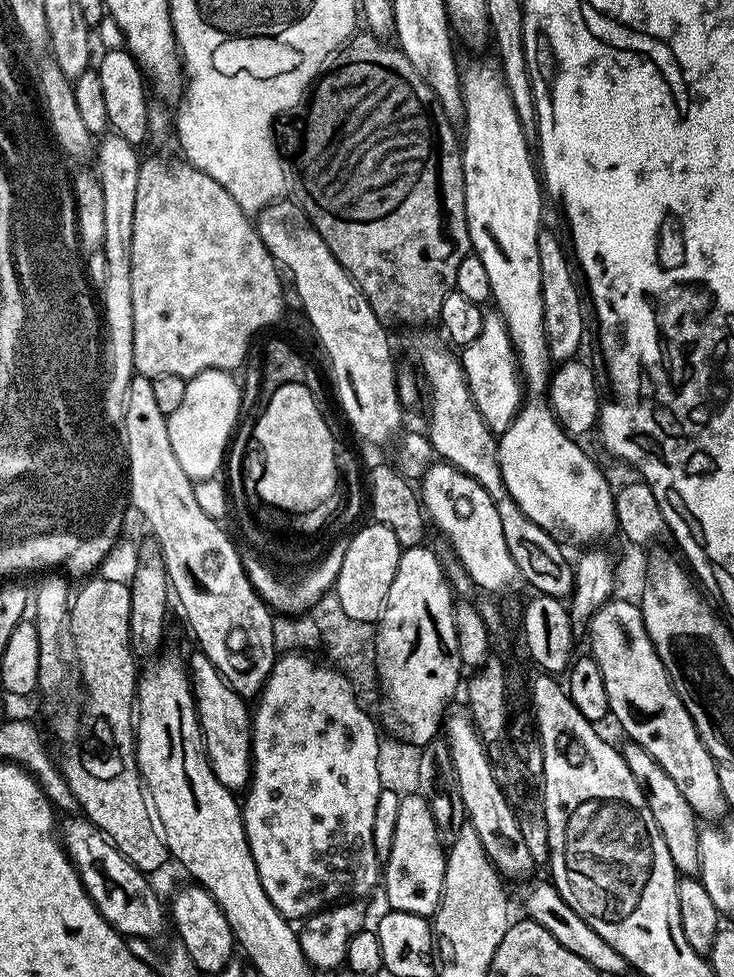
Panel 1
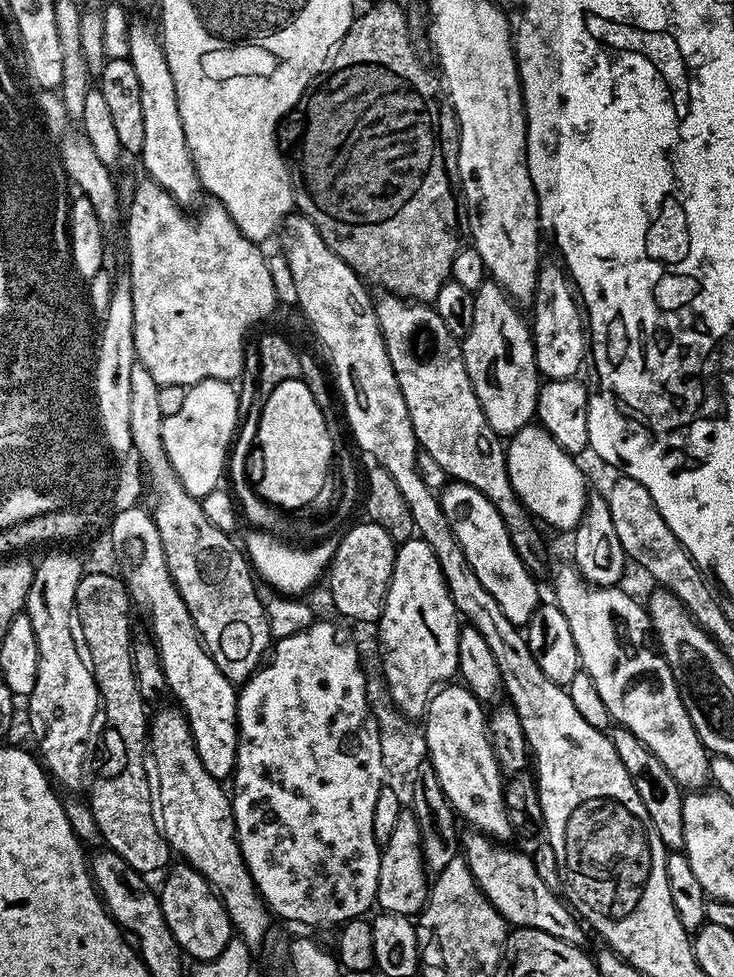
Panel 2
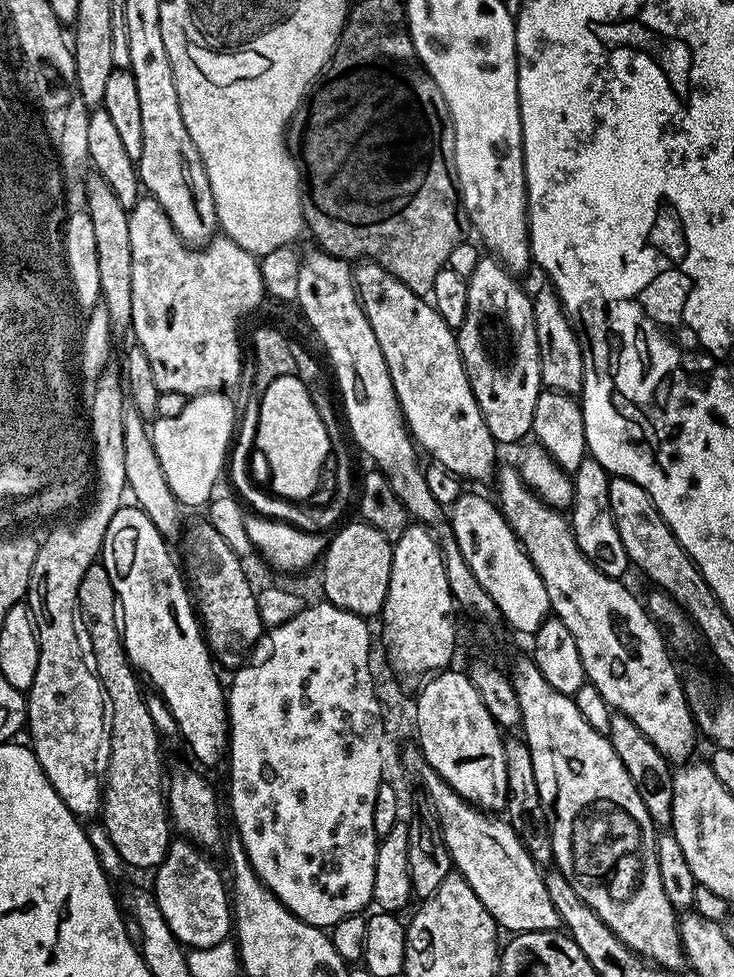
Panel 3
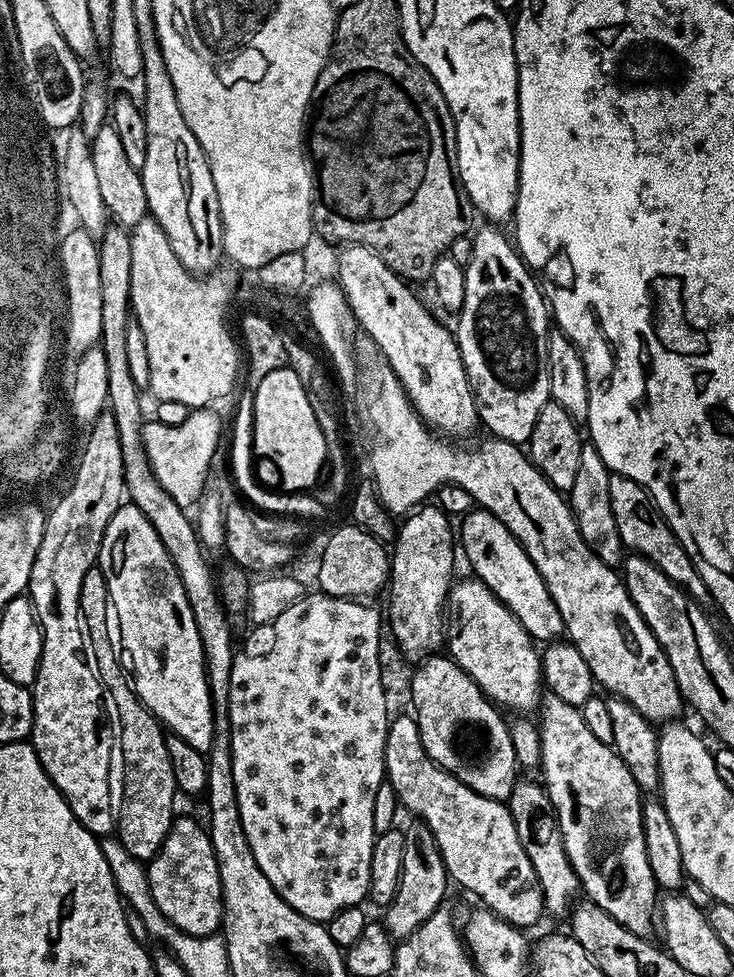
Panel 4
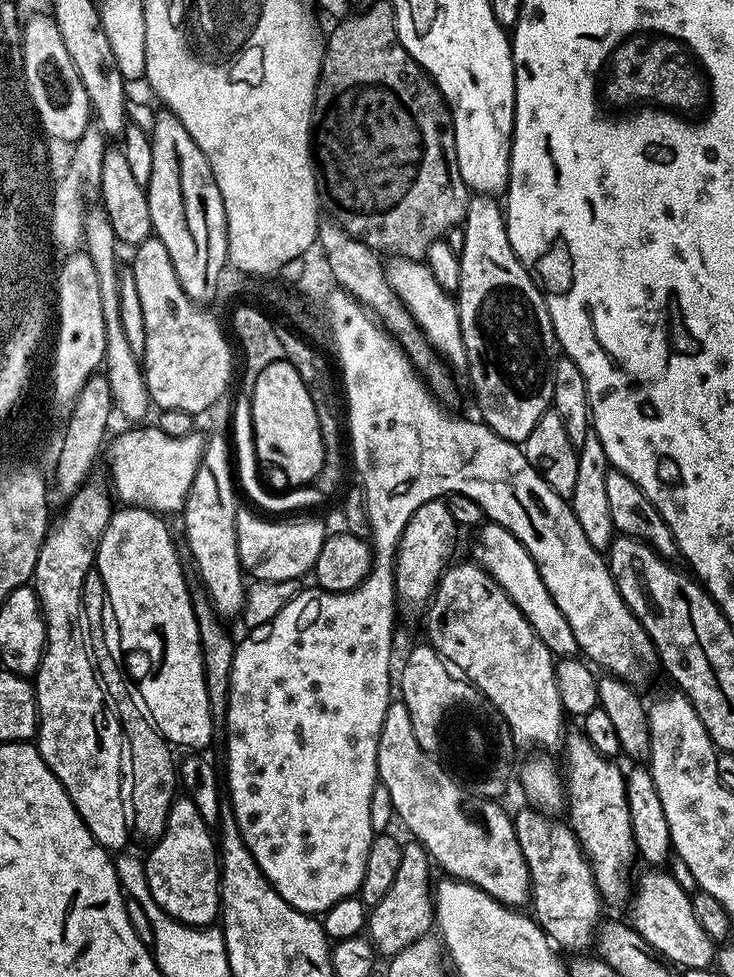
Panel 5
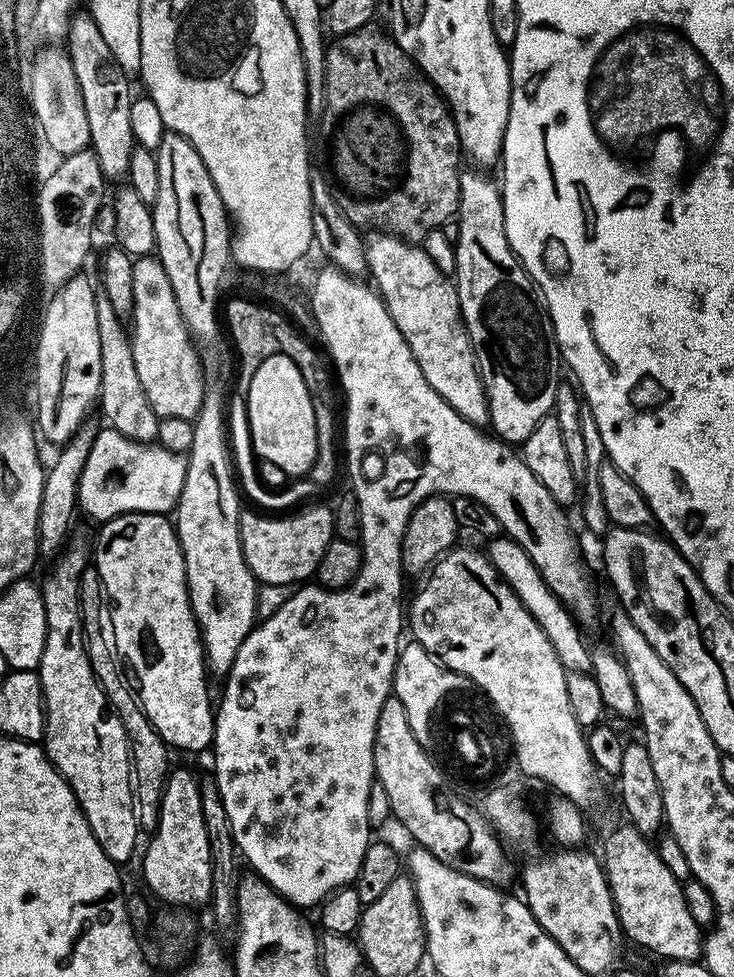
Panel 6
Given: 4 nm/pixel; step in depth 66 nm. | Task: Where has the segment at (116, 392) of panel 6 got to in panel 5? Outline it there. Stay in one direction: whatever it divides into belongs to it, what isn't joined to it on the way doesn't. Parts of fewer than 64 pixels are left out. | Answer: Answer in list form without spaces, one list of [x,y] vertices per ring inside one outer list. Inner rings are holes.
[[[102,208],[89,209],[84,220],[85,252],[94,263],[98,273],[99,293],[102,295],[103,324],[106,330],[106,350],[104,351],[103,371],[109,382],[113,407],[128,420],[129,423],[138,424],[145,418],[148,408],[151,407],[151,400],[148,388],[145,386],[144,375],[139,357],[133,354],[130,344],[126,339],[126,332],[121,326],[121,311],[118,300],[118,276],[119,263],[116,264],[116,248],[118,241],[110,226],[109,218]]]

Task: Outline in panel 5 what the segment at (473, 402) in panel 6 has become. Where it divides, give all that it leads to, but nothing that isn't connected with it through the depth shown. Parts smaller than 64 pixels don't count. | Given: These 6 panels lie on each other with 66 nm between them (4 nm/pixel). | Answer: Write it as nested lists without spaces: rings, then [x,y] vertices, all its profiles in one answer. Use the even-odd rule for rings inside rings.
[[[393,256],[384,265],[384,273],[398,298],[406,306],[406,310],[414,318],[420,333],[428,340],[428,345],[436,355],[453,369],[467,369],[468,355],[462,342],[462,326],[460,325],[460,306],[453,293],[442,290],[438,286],[434,274],[430,274],[424,260],[407,260],[401,256]]]

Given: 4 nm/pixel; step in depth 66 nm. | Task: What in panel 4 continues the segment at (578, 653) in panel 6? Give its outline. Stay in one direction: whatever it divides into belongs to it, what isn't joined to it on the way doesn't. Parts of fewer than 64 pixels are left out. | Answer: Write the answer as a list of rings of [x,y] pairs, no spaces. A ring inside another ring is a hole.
[[[482,507],[467,513],[458,524],[458,544],[463,559],[465,556],[469,566],[476,571],[473,572],[475,579],[485,584],[512,611],[514,618],[522,622],[533,641],[551,642],[565,635],[562,614],[558,614],[558,606],[554,606],[550,590],[546,590],[546,582],[542,582],[542,574],[538,574],[526,550],[498,517]]]

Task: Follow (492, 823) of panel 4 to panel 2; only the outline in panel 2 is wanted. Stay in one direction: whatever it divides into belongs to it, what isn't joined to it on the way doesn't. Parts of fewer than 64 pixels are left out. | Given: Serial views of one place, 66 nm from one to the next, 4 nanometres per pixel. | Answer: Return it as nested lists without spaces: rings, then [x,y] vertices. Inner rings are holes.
[[[468,830],[465,833],[465,836],[464,833],[462,836],[462,855],[486,898],[509,925],[542,930],[546,934],[554,934],[554,938],[562,938],[562,942],[567,944],[580,946],[585,943],[583,941],[585,929],[577,913],[563,899],[560,901],[561,897],[551,892],[546,882],[542,882],[542,878],[538,878],[531,855],[524,853],[523,856],[522,853],[508,848],[512,846],[505,846],[475,830]]]

